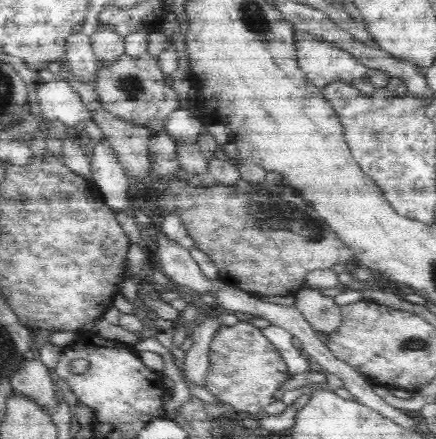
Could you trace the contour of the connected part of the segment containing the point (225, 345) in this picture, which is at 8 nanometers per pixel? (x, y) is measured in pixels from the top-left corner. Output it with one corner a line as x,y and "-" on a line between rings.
240,321
233,327
220,327
209,346
206,389
220,402
230,404
238,414
260,413
274,399
274,393
288,381
288,367
276,347
263,335
261,329
247,321

